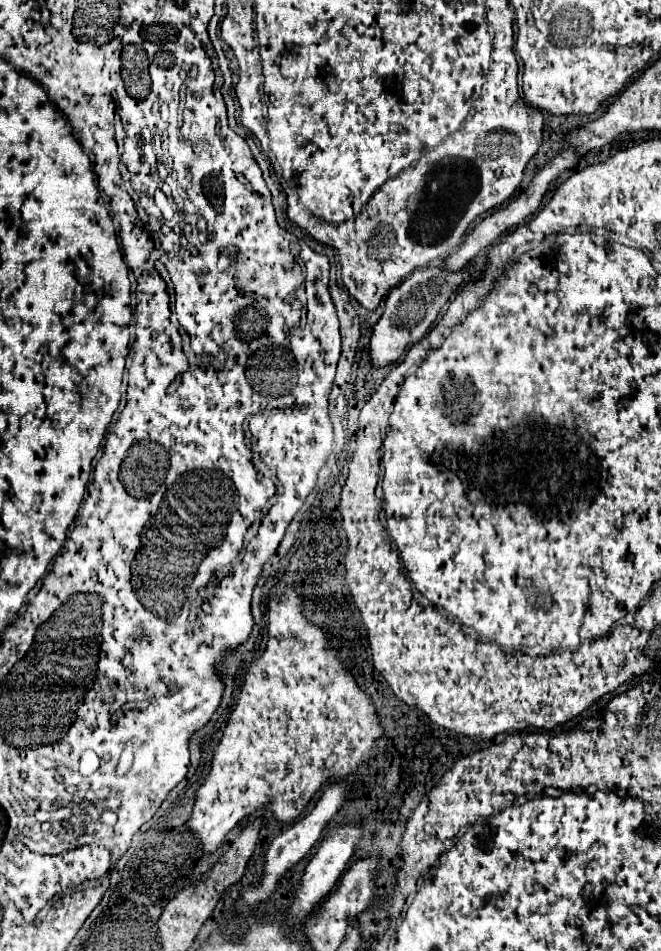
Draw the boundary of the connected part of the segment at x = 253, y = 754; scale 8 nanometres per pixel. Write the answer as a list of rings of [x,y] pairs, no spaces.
[[[288,590],[270,602],[268,634],[270,638],[262,658],[250,666],[241,684],[224,736],[214,750],[212,770],[196,794],[194,812],[188,820],[188,828],[200,836],[206,854],[216,852],[236,822],[260,808],[270,808],[280,822],[290,824],[302,814],[304,806],[320,790],[320,786],[350,778],[350,772],[354,774],[358,766],[372,762],[376,754],[376,740],[384,736],[372,700],[338,662],[324,632],[306,622],[300,598],[294,590]]]

